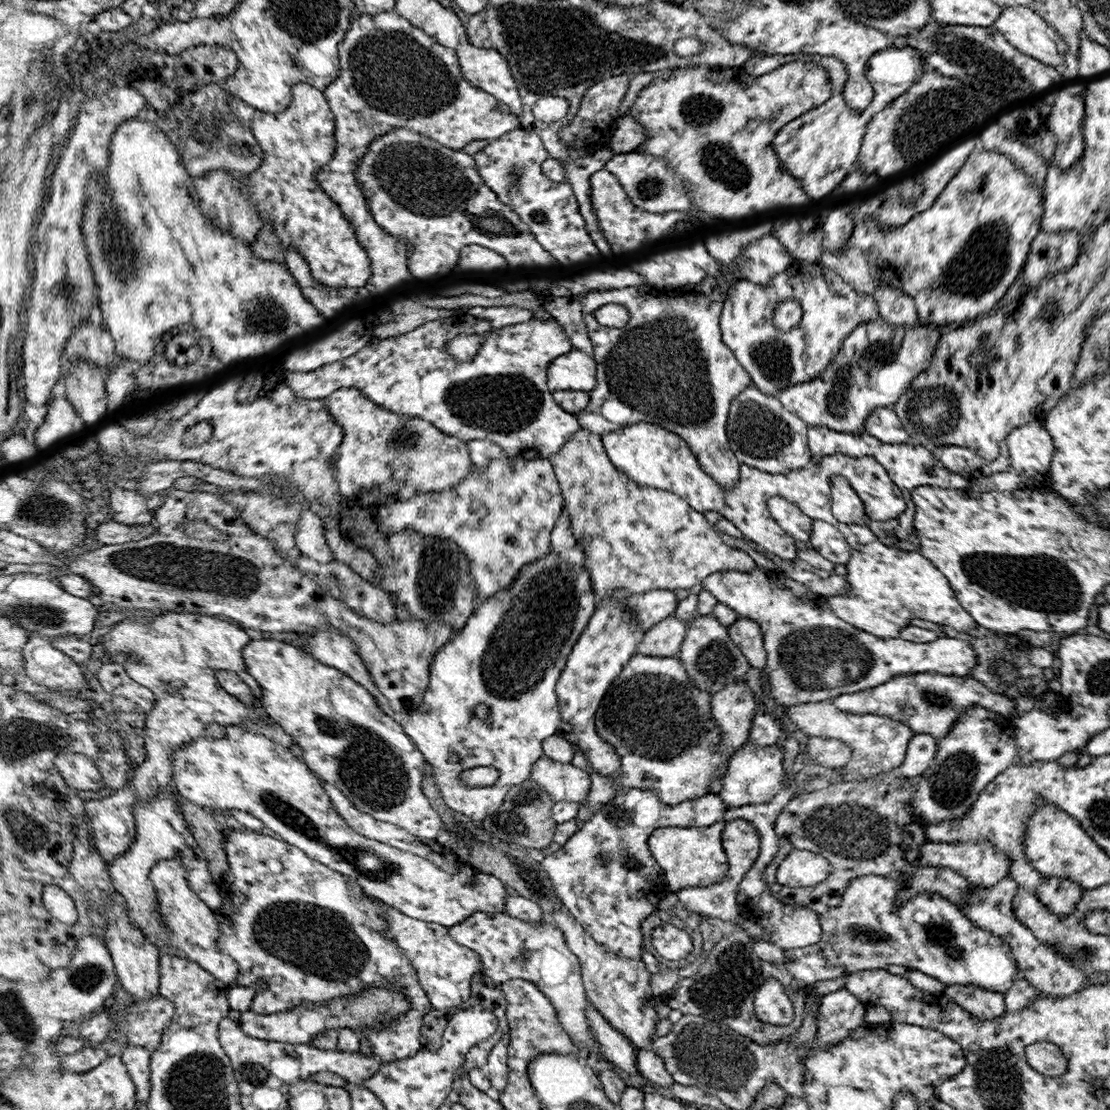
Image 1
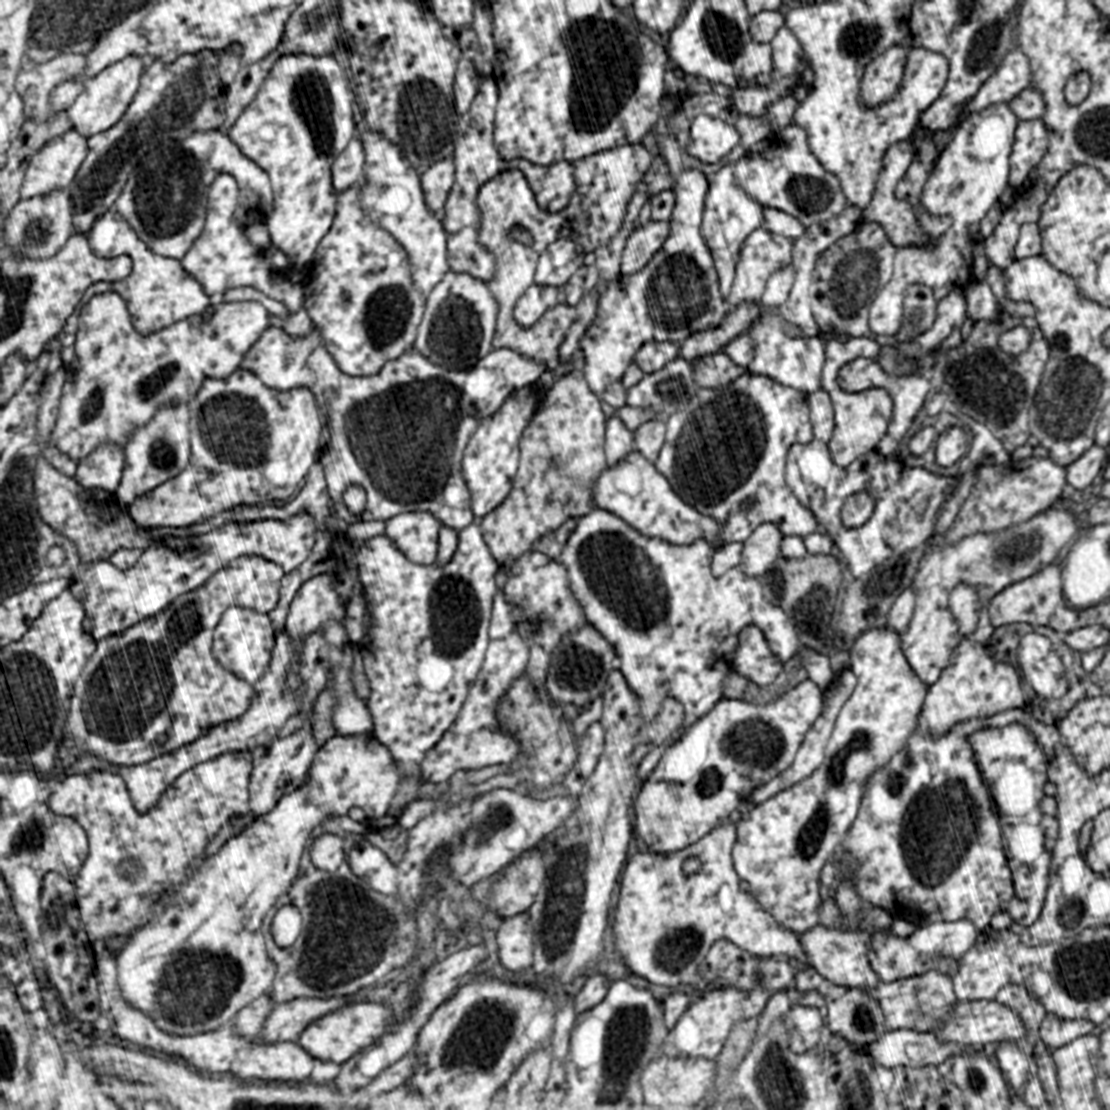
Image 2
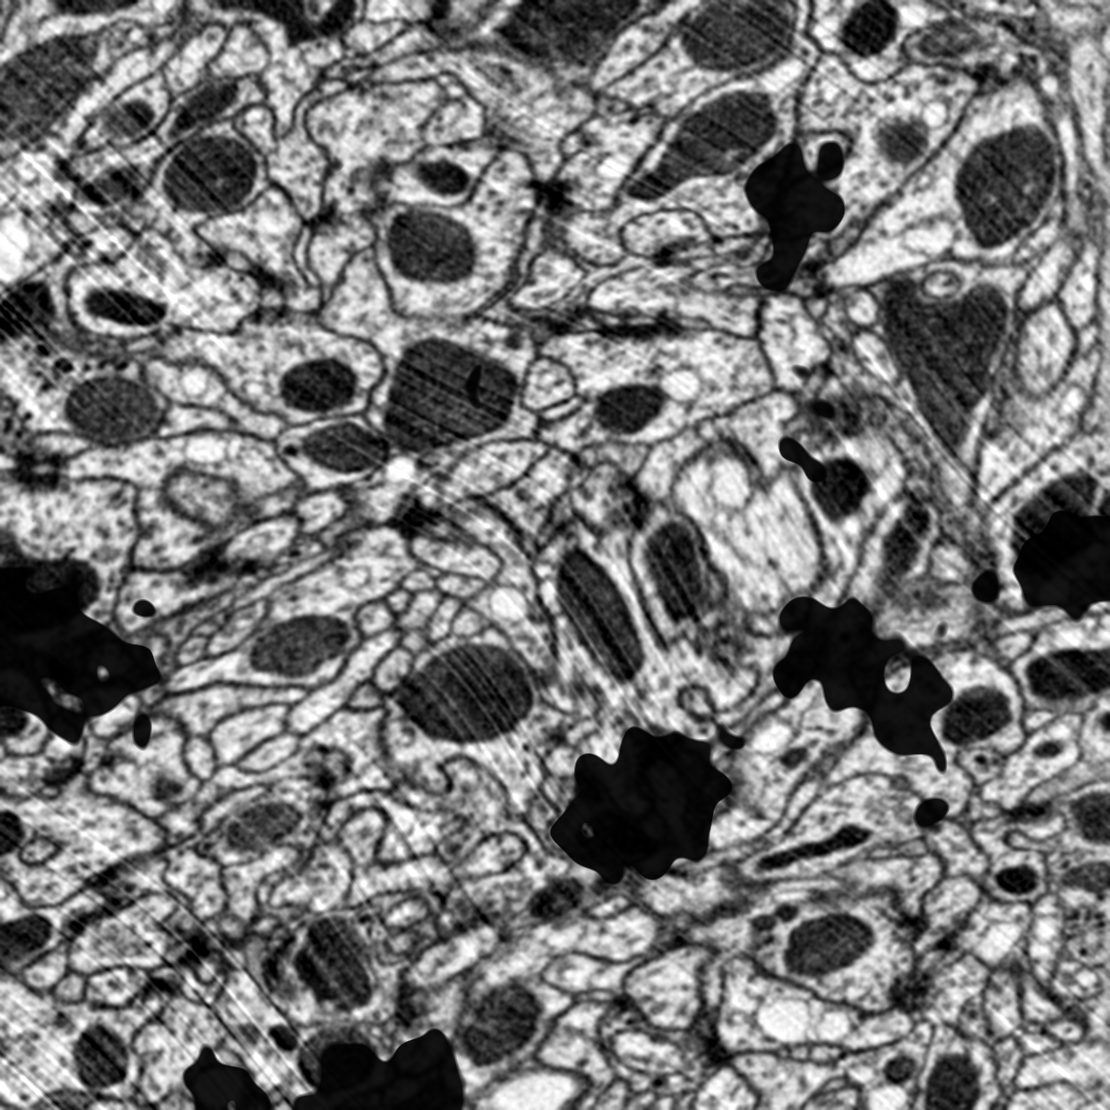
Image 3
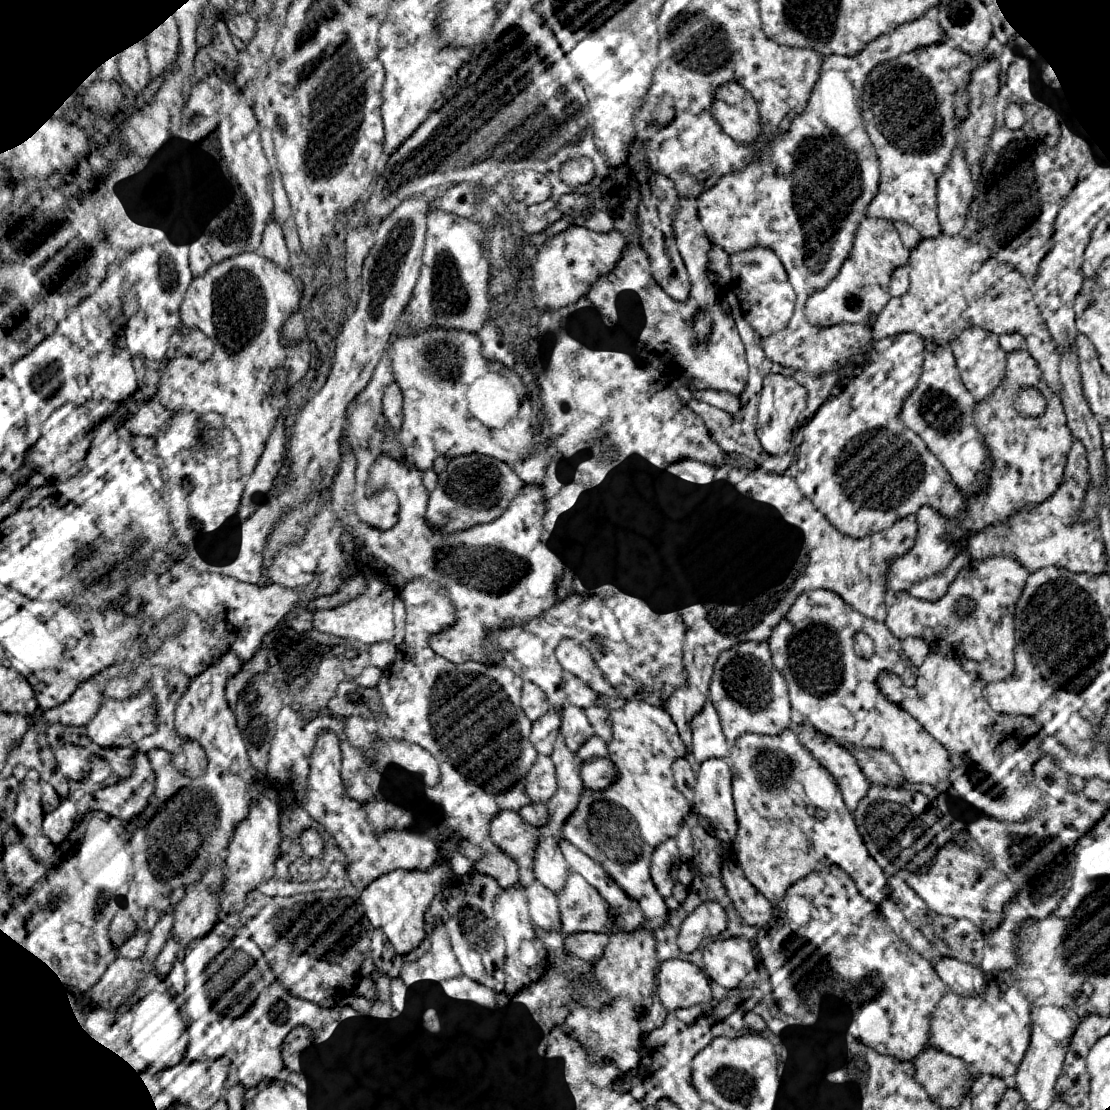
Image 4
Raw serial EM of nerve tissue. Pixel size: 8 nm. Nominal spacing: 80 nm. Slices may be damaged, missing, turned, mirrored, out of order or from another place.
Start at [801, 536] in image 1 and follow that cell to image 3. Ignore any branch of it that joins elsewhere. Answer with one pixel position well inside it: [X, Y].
[318, 509]

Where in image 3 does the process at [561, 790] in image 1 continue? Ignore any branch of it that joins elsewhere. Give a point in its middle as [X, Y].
[563, 761]

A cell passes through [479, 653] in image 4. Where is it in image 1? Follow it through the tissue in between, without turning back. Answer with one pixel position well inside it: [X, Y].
[493, 702]

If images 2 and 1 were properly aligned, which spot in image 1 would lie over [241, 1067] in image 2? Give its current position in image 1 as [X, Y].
[34, 302]

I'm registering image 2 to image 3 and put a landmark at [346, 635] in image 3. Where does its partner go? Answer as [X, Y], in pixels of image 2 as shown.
[668, 329]

